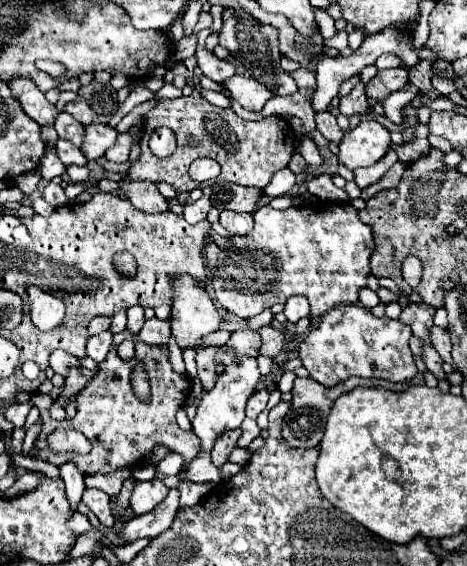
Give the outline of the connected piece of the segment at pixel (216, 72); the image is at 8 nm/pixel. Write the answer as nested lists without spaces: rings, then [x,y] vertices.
[[[203,29],[199,31],[199,43],[197,43],[197,61],[199,61],[199,67],[203,71],[205,77],[217,81],[217,83],[225,83],[227,79],[231,79],[235,75],[235,65],[231,61],[223,61],[219,57],[215,57],[213,53],[209,53],[205,49],[205,39],[207,35],[211,33],[211,29]]]

